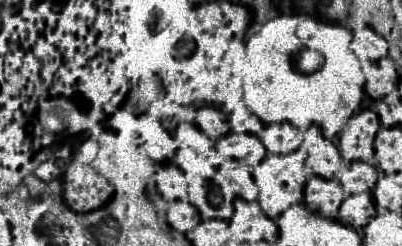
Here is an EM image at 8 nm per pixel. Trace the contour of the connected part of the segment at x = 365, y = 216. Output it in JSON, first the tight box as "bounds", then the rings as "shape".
{"bounds":[338,194,372,228],"shape":[[[348,194],[342,200],[338,220],[352,228],[362,228],[372,216],[372,202],[364,194]]]}

